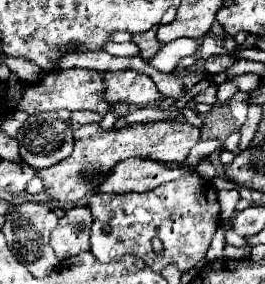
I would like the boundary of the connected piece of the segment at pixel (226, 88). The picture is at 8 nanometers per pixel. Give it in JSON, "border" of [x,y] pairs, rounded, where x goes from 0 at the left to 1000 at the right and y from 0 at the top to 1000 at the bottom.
{"border":[[[849,285],[849,292],[834,292],[834,299],[826,299],[819,349],[826,349],[826,356],[864,356],[894,320],[902,320],[902,313],[894,313],[894,299],[887,299],[879,285]]]}

